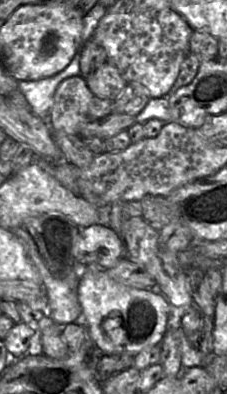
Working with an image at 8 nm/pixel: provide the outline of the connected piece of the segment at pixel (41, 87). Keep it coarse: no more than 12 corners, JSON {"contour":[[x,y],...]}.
{"contour":[[80,51],[64,70],[18,81],[28,108],[48,124],[57,87],[80,76]]}

